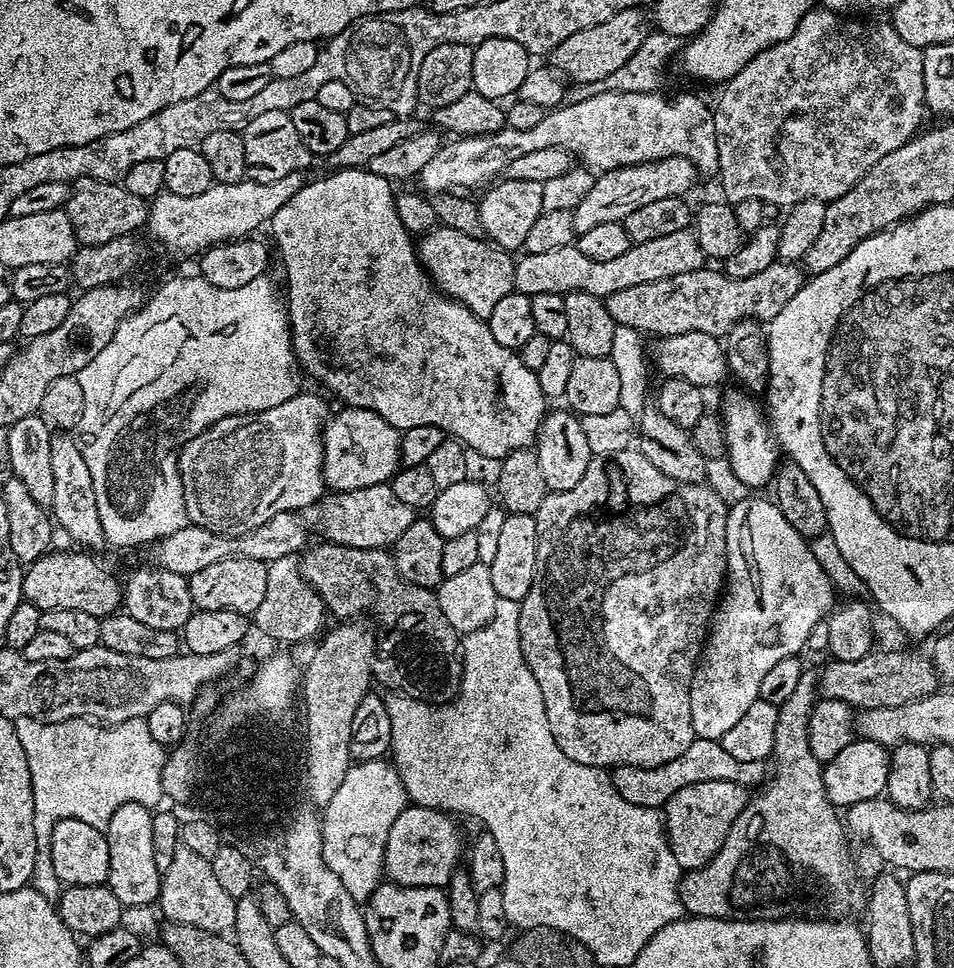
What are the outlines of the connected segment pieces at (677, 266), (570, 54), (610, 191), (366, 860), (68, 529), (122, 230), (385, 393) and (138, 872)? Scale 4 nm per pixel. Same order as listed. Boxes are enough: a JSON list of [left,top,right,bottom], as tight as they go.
[[512,227,706,298],[550,8,645,84],[571,156,698,234],[320,758,409,902],[50,430,106,549],[66,178,149,245],[270,168,550,460],[106,802,162,908]]

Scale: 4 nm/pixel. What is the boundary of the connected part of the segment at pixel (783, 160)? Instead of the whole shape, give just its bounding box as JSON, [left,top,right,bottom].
[713,7,926,208]

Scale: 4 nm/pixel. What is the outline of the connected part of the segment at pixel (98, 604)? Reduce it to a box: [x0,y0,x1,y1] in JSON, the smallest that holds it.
[23,550,124,618]

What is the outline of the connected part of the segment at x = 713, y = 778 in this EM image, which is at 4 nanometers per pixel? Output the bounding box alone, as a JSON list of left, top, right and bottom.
[610,738,766,810]

